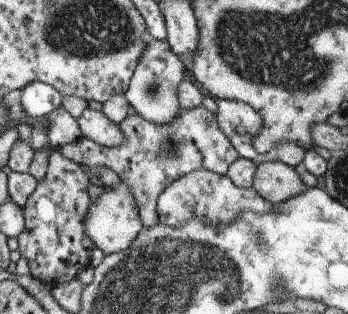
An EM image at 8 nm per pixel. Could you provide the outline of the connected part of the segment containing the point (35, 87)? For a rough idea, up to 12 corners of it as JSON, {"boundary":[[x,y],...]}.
{"boundary":[[42,81],[20,89],[20,107],[42,118],[60,106],[61,95]]}

